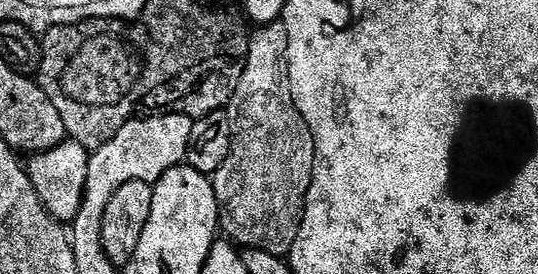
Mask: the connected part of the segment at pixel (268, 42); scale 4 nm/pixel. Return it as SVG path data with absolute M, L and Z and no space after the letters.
M283 23L266 24L255 31L248 41L242 82L238 82L238 90L234 90L234 98L226 109L232 139L230 154L211 181L220 211L219 231L223 235L225 232L229 236L225 237L241 249L266 250L266 254L284 258L291 253L298 238L304 217L304 199L312 185L316 147L310 126L306 126L288 85L288 39Z

